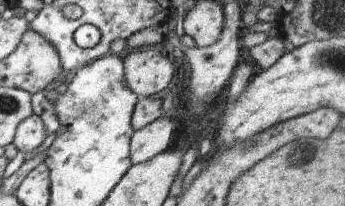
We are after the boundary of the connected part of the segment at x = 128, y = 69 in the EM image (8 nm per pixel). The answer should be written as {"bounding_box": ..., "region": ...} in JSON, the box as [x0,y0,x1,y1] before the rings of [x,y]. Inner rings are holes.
{"bounding_box":[123,45,176,97],"region":[[[160,45],[144,46],[123,55],[124,78],[138,97],[149,97],[168,88],[176,63]]]}

